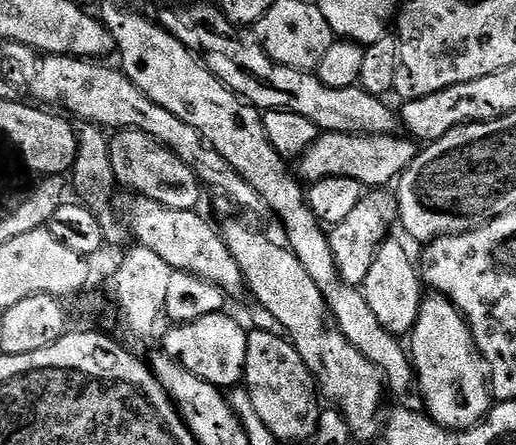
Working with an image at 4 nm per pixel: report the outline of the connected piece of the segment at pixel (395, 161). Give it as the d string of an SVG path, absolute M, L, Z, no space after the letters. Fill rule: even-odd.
M320 133L319 139L298 159L297 174L304 183L320 182L333 176L349 176L365 188L387 188L413 164L420 147L410 137L394 134Z

